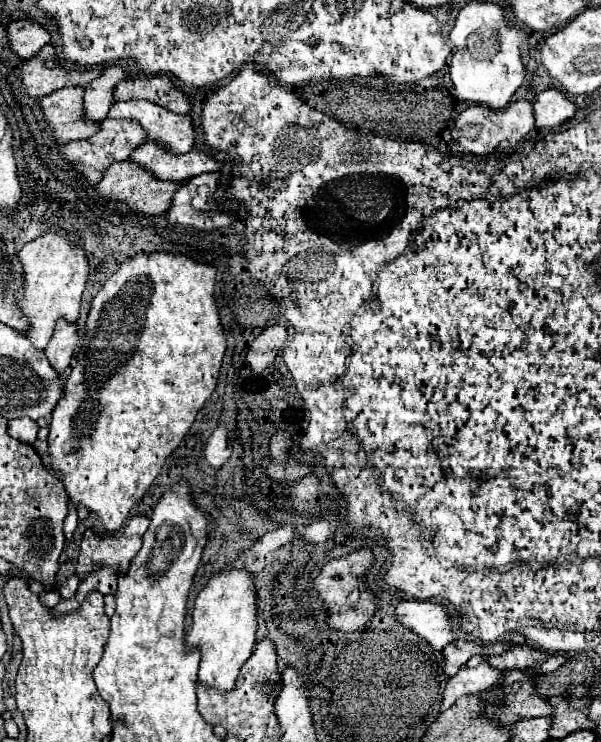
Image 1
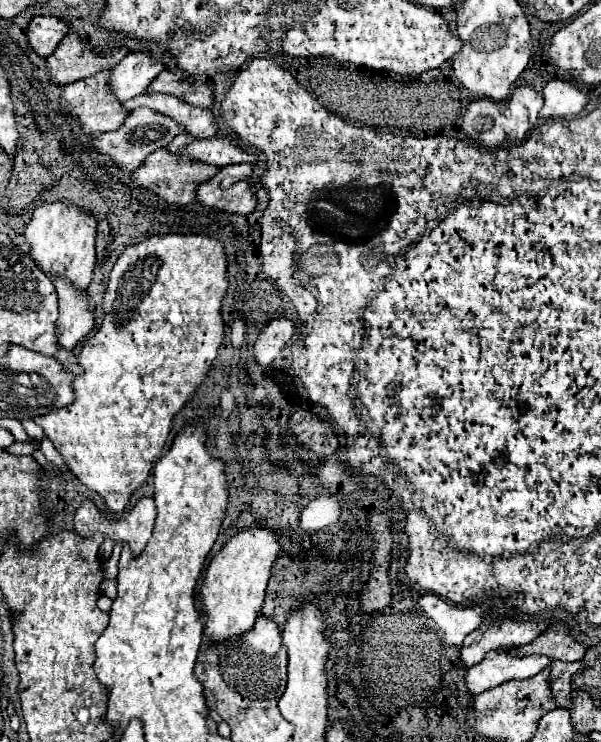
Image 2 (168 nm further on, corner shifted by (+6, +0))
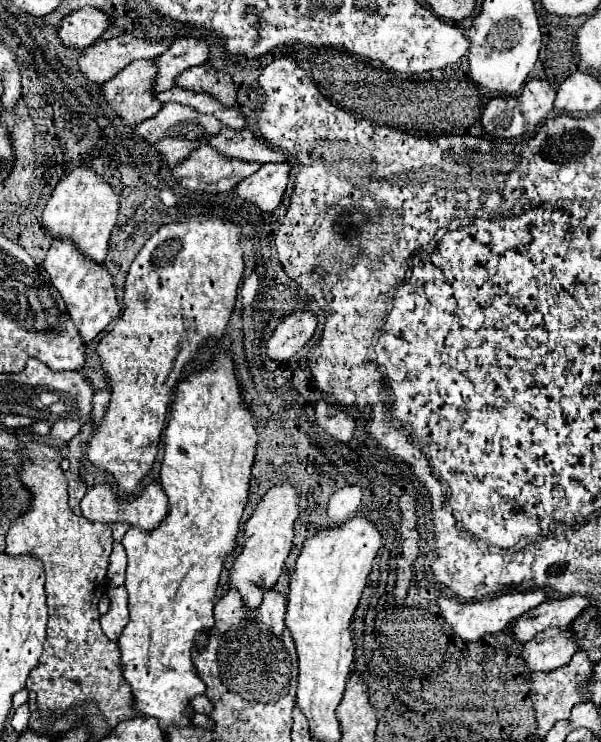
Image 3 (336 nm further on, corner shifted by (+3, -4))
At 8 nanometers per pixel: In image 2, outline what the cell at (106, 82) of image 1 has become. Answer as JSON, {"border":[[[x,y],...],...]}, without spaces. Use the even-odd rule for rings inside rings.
{"border":[[[146,53],[126,55],[114,69],[110,87],[120,101],[128,101],[148,89],[148,85],[164,71],[164,63],[152,59]]]}

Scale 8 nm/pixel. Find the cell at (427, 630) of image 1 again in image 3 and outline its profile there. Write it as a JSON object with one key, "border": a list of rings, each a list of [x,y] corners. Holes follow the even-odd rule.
{"border":[[[531,591],[531,593],[509,593],[495,599],[485,599],[485,601],[459,601],[459,599],[449,599],[449,597],[439,597],[437,605],[441,609],[441,615],[453,627],[459,639],[479,641],[487,633],[501,633],[515,617],[537,607],[543,601],[547,601],[543,591]]]}

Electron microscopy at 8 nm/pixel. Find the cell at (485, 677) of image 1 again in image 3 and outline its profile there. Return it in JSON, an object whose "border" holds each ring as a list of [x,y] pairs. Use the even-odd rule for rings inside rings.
{"border":[[[551,627],[523,645],[523,661],[531,671],[549,673],[551,669],[559,669],[561,665],[565,665],[575,651],[577,645],[571,629],[559,631]]]}

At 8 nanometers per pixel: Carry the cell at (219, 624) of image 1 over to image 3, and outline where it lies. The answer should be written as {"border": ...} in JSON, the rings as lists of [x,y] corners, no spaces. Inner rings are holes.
{"border":[[[279,483],[267,491],[263,501],[259,501],[255,513],[245,521],[241,547],[229,569],[229,589],[239,591],[247,611],[255,611],[261,605],[261,597],[267,589],[277,583],[277,577],[285,565],[293,541],[293,521],[297,517],[297,491],[289,483]],[[263,581],[263,585],[257,585]]]}

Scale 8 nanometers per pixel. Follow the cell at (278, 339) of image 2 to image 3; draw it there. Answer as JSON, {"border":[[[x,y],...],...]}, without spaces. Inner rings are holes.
{"border":[[[295,311],[279,323],[267,343],[267,355],[273,361],[285,361],[293,357],[313,335],[317,321],[309,311]]]}

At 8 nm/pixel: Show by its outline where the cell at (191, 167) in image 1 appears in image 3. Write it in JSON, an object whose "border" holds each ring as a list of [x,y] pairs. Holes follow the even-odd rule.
{"border":[[[221,129],[219,135],[209,137],[209,145],[217,149],[221,155],[237,161],[247,161],[247,163],[281,163],[285,161],[285,155],[279,151],[273,151],[265,143],[257,141],[255,135],[249,129],[241,131],[231,131],[231,129]]]}

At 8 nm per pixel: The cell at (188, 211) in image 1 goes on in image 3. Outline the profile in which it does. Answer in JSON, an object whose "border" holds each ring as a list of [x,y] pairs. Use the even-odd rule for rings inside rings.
{"border":[[[265,163],[257,173],[243,179],[233,187],[233,195],[253,203],[261,211],[273,211],[285,193],[289,165],[287,163]]]}

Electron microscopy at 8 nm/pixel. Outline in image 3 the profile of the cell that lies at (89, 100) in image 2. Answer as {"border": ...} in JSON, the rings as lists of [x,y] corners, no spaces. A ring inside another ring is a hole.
{"border":[[[135,61],[101,85],[105,101],[127,127],[143,123],[161,109],[161,103],[151,95],[155,71],[153,61]]]}

